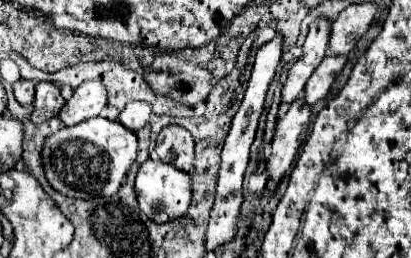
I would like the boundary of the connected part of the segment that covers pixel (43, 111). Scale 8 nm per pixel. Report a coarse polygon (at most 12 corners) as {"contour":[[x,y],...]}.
{"contour":[[53,83],[35,85],[33,123],[55,117],[65,99]]}

